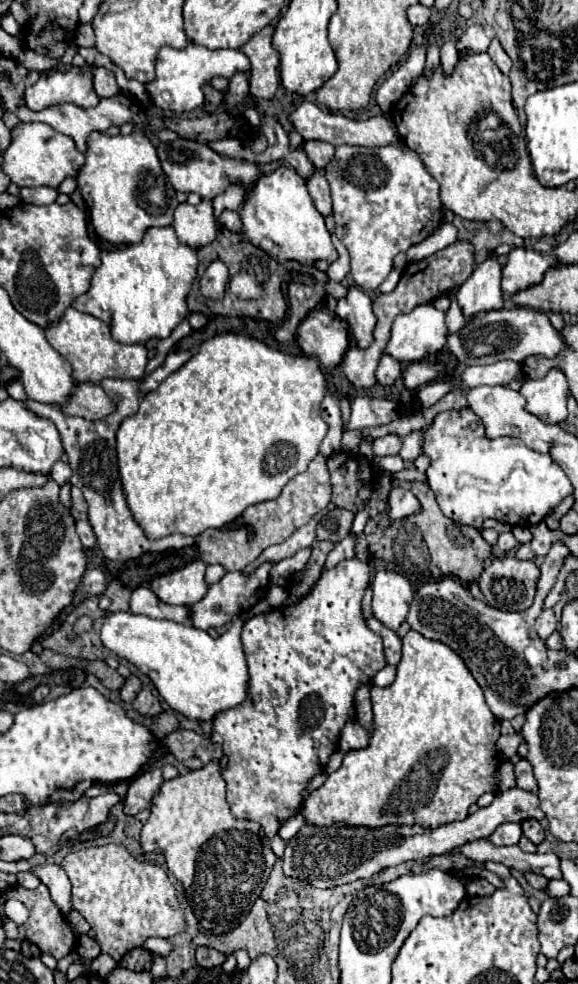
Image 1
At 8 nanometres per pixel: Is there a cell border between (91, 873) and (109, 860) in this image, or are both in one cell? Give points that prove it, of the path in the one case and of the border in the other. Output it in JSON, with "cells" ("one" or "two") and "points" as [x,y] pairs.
{"cells":"one","points":[[94,878]]}

